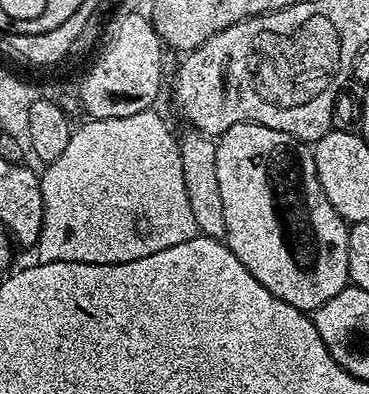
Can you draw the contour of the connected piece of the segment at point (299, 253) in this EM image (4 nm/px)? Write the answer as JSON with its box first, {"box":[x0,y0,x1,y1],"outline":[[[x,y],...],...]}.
{"box":[217,123,349,313],"outline":[[[256,123],[233,125],[217,139],[217,182],[221,188],[221,202],[225,208],[227,247],[237,257],[237,261],[241,261],[241,265],[245,265],[245,269],[249,269],[249,273],[253,273],[253,277],[257,277],[257,281],[261,281],[261,285],[265,285],[265,289],[273,293],[273,297],[293,305],[301,312],[313,313],[321,305],[325,305],[325,301],[337,297],[337,293],[341,293],[349,286],[349,241],[347,240],[349,224],[346,219],[339,216],[337,209],[333,209],[333,205],[329,205],[329,197],[325,197],[325,189],[321,189],[321,181],[317,177],[315,156],[308,144],[302,143],[297,137],[289,137],[289,133],[281,133],[265,125]]]}

